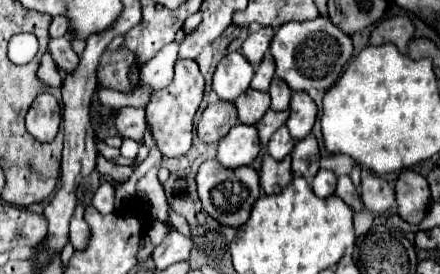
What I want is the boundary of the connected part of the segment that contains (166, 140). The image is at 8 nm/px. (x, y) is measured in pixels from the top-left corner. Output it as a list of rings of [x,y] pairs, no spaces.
[[[177,59],[175,75],[173,75],[171,83],[167,87],[151,93],[151,99],[145,107],[147,123],[151,125],[151,135],[153,135],[157,149],[165,157],[181,157],[191,149],[193,117],[201,105],[203,93],[205,93],[205,79],[193,59]]]

